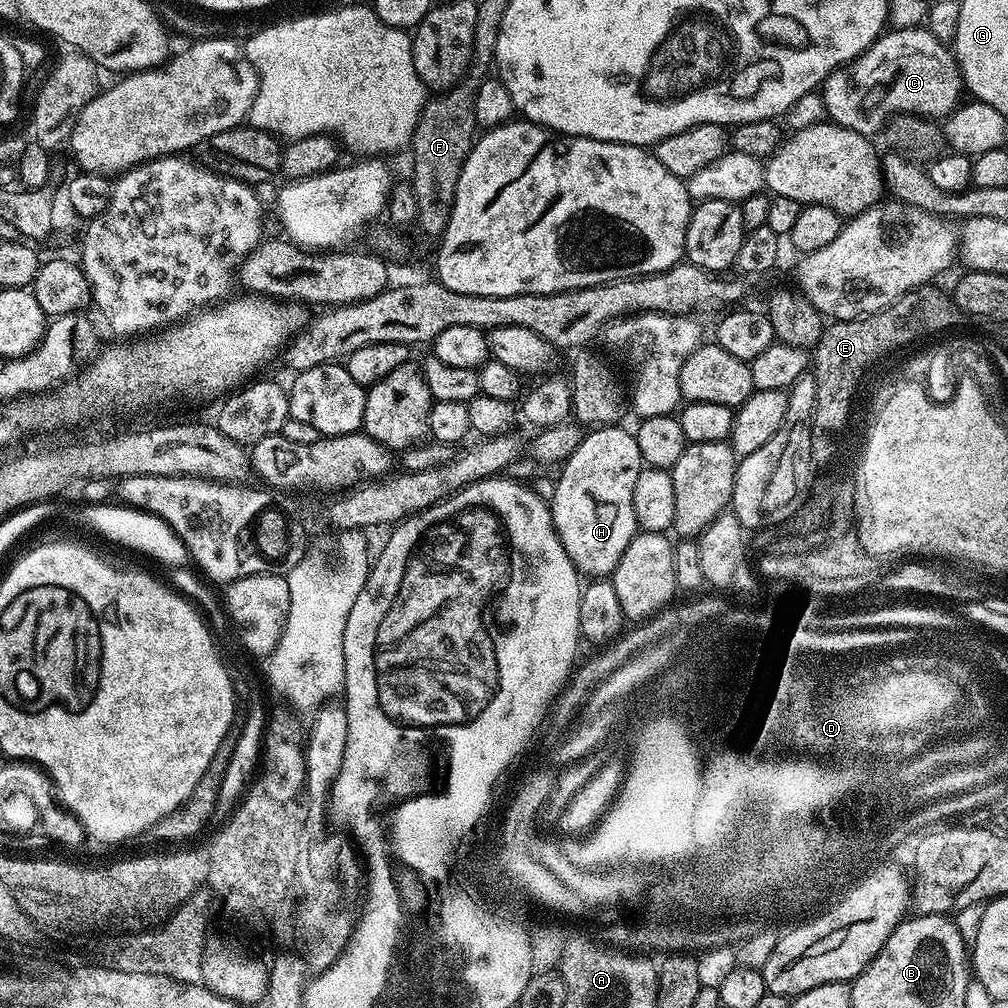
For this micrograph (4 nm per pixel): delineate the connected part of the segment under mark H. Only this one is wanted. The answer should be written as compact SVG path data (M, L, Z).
M600 426L589 431L592 433L589 436L587 433L581 439L580 445L568 455L568 459L563 461L559 469L560 477L556 480L556 489L552 492L552 500L550 496L552 525L556 528L558 538L577 572L588 578L607 577L616 568L620 555L638 532L632 505L632 487L640 473L642 461L635 435L629 429L627 432L620 427Z

